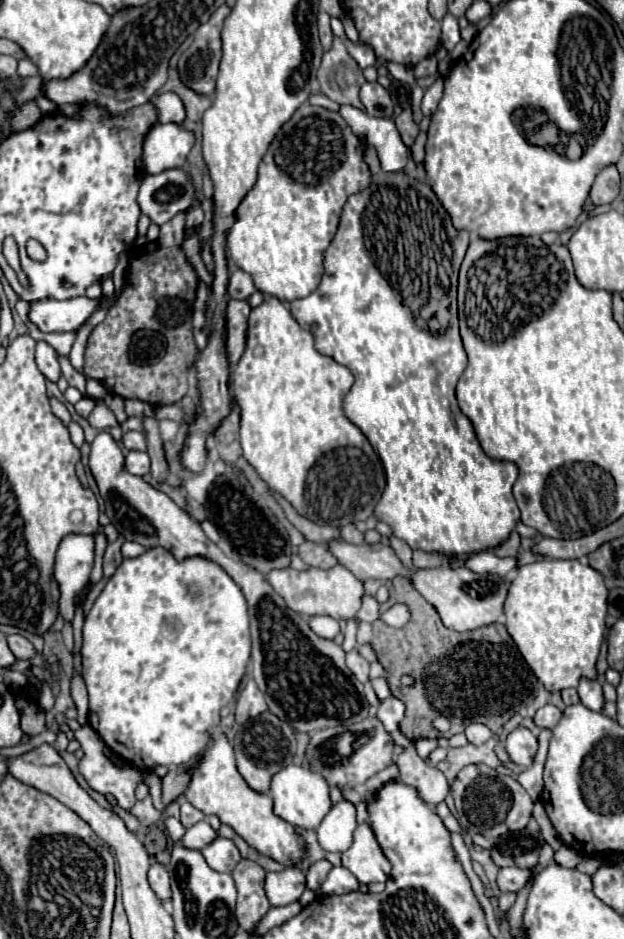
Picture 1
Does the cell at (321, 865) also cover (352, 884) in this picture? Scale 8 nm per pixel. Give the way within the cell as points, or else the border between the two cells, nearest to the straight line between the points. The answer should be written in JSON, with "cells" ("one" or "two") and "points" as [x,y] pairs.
{"cells":"two","points":[[315,891],[320,887],[320,884],[324,882],[326,876],[328,875],[328,872],[330,872],[333,866]]}

